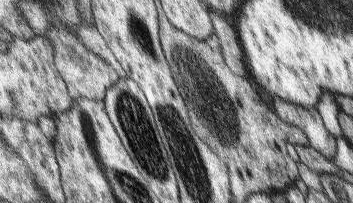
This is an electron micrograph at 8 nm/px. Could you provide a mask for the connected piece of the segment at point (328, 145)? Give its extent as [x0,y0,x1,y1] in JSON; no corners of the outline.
[272,97,335,160]

